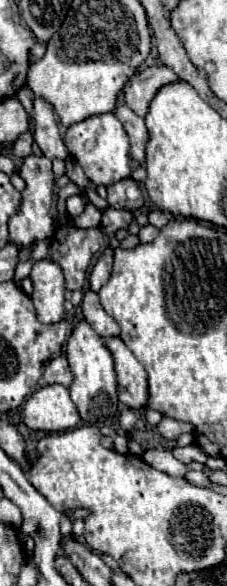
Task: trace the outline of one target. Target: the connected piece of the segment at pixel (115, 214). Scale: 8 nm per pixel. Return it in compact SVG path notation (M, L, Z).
M108 208L102 216L102 232L104 234L112 234L118 230L126 230L128 224L134 220L134 214L128 210L116 210L116 208Z

